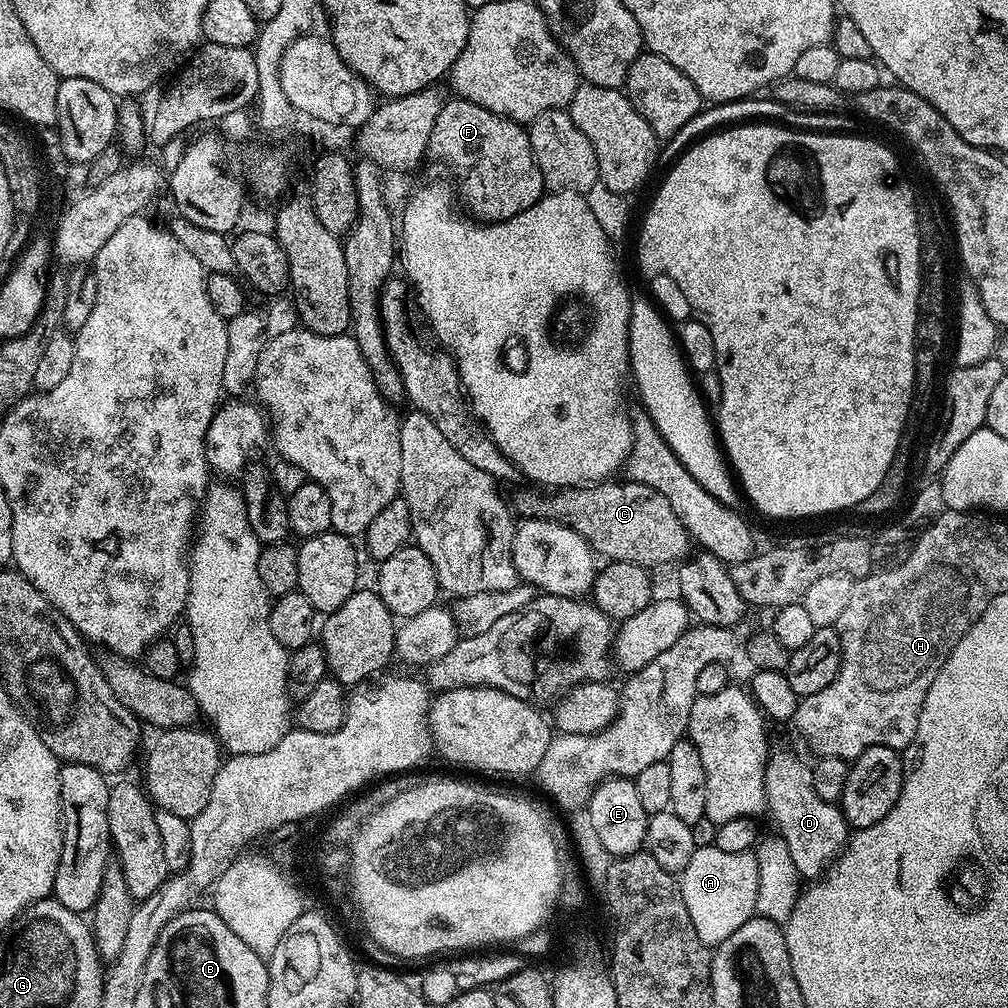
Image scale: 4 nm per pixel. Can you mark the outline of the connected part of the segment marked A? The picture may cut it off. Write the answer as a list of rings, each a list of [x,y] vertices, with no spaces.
[[[713,846],[696,848],[690,862],[680,874],[683,902],[690,922],[703,944],[714,948],[739,926],[755,915],[758,890],[758,866],[755,853],[727,853]]]

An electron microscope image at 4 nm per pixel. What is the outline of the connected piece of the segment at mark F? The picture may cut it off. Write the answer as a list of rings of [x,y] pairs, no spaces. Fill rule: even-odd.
[[[449,99],[434,122],[427,155],[441,160],[460,179],[458,196],[480,222],[514,218],[546,194],[544,179],[532,156],[528,129],[469,100]]]

